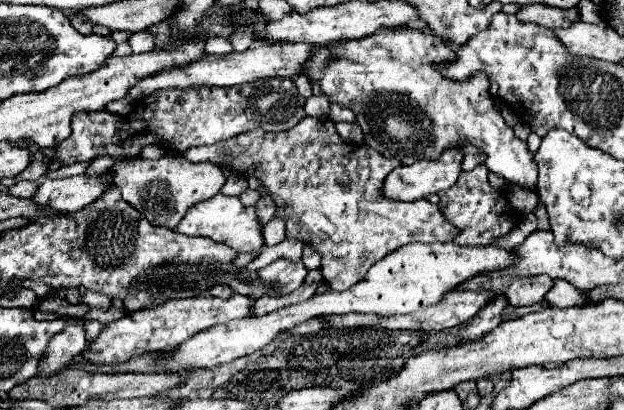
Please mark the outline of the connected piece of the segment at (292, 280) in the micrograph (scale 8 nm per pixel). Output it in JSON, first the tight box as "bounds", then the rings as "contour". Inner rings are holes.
{"bounds":[256,260,306,294],"contour":[[[276,260],[272,266],[266,266],[262,270],[258,270],[256,274],[260,274],[260,278],[264,278],[264,286],[272,288],[276,294],[290,294],[294,292],[306,276],[306,268],[302,262],[292,264],[288,260]]]}

